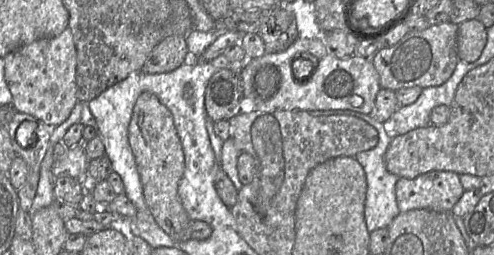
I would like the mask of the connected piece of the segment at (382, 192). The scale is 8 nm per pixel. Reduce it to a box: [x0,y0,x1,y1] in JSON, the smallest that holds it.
[308,109,400,233]

